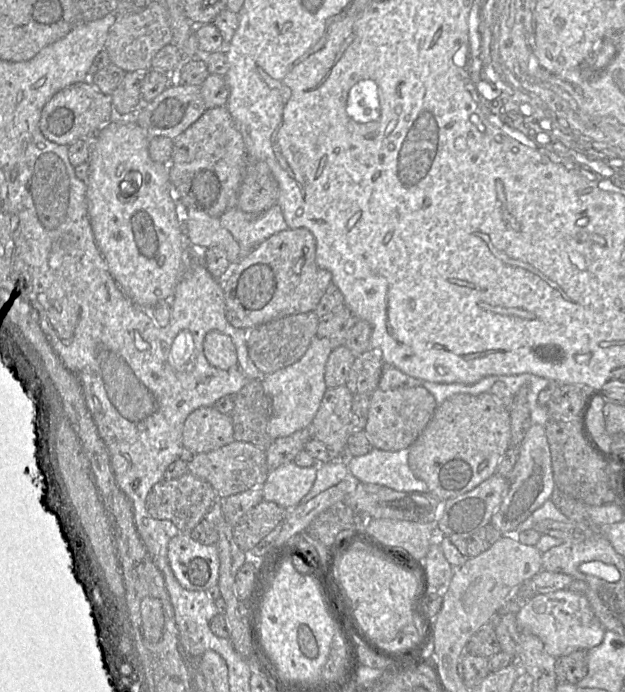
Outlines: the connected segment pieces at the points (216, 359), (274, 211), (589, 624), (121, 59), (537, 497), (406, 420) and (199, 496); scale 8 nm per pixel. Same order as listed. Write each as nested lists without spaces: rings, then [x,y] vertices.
[[[209,331],[203,341],[204,355],[214,367],[222,370],[238,367],[237,352],[230,336],[220,331]]]
[[[277,204],[260,215],[249,214],[234,207],[226,210],[219,220],[238,243],[240,260],[272,235],[288,229]]]
[[[567,589],[536,594],[520,608],[516,614],[516,622],[520,632],[539,637],[545,651],[554,658],[575,650],[590,650],[600,645],[606,631],[595,616],[586,596]]]
[[[161,1],[151,3],[139,13],[118,15],[111,26],[105,50],[111,63],[125,72],[149,71],[153,57],[173,41],[173,33],[168,21],[168,11]]]
[[[532,424],[520,447],[518,459],[508,476],[508,490],[502,502],[494,511],[490,524],[502,536],[514,536],[518,526],[525,521],[555,490],[551,453],[545,433],[545,426]]]
[[[423,384],[389,390],[377,388],[370,395],[368,418],[363,430],[373,448],[388,451],[409,448],[430,422],[437,405]]]
[[[188,472],[179,478],[163,478],[156,483],[147,494],[145,508],[152,518],[169,520],[179,532],[190,532],[203,519],[210,516],[217,500],[217,494],[211,484]]]

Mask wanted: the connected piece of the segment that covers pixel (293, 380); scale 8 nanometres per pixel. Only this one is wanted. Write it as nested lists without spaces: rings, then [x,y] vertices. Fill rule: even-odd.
[[[315,336],[305,354],[296,363],[261,376],[263,389],[272,401],[272,413],[267,425],[267,433],[272,440],[302,429],[310,429],[327,389],[325,365],[332,350],[329,339]]]

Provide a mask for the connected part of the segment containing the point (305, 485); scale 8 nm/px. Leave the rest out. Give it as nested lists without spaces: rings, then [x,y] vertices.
[[[290,462],[271,470],[263,484],[263,499],[285,509],[296,507],[313,486],[319,464],[300,467]]]

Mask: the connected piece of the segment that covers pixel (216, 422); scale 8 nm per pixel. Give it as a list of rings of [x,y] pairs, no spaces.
[[[213,406],[192,411],[184,422],[183,447],[193,454],[209,452],[233,441],[230,415],[220,413]]]

